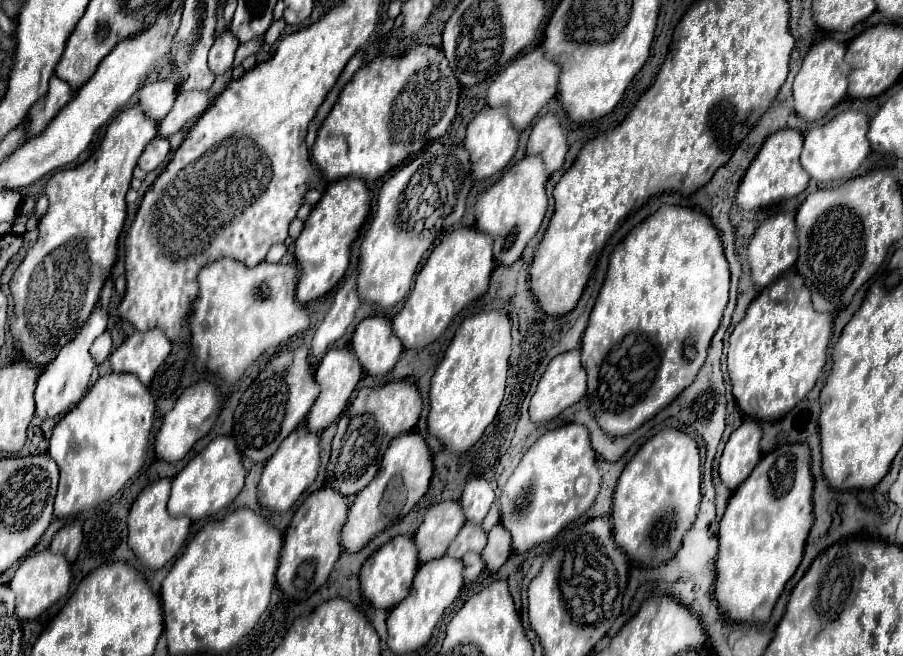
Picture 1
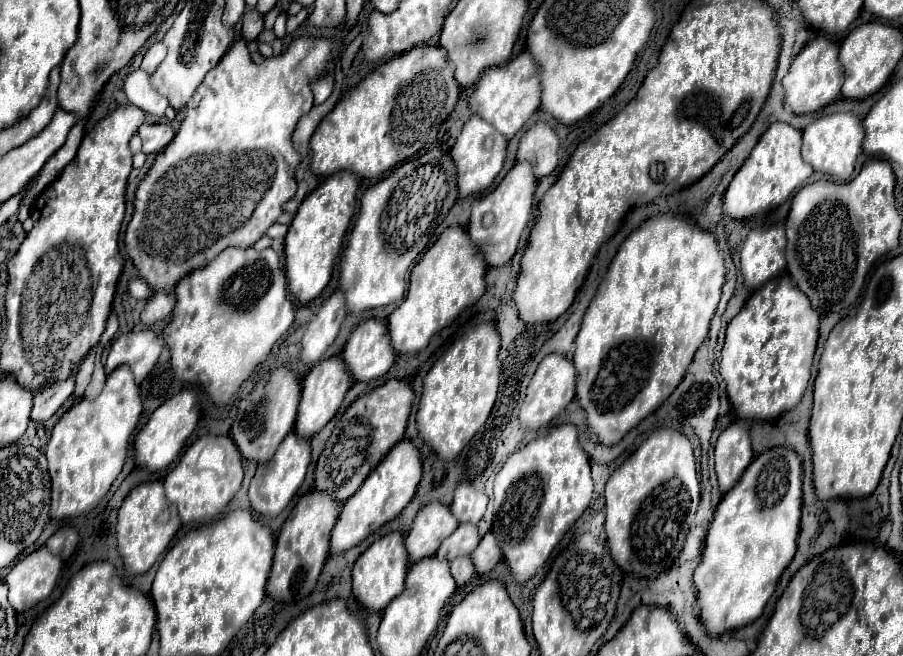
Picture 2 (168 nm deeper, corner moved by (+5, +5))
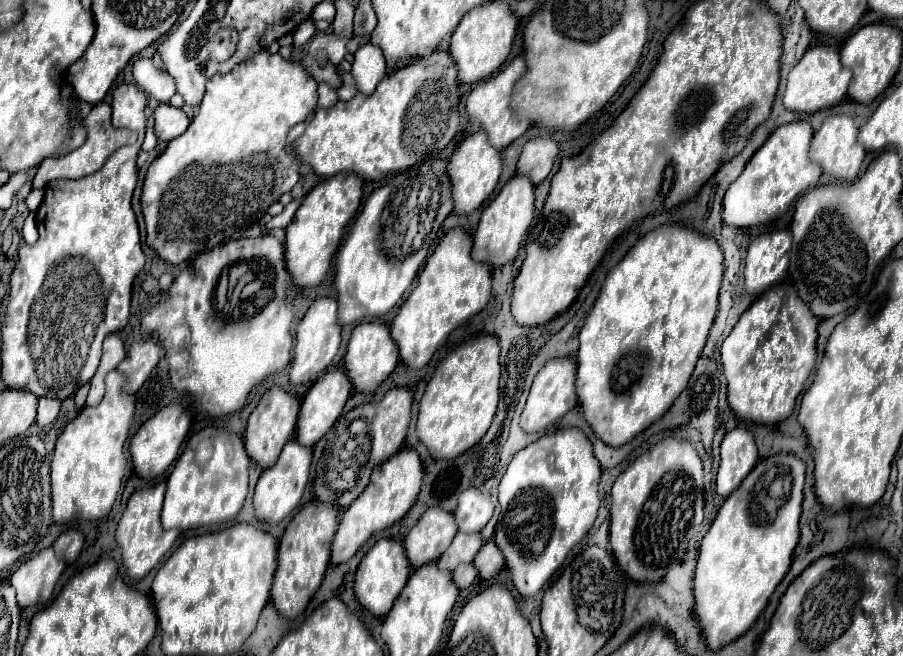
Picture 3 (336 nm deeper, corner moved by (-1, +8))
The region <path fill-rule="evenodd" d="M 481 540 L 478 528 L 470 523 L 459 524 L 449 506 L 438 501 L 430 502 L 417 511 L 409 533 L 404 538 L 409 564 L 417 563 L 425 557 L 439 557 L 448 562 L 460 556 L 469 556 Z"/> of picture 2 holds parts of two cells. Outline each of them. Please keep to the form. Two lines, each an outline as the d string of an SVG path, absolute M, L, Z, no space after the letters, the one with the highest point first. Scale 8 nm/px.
M438 501L423 506L417 511L409 533L404 538L409 564L435 556L442 541L458 527L458 520L449 506Z
M470 523L459 524L452 535L442 541L435 557L452 562L460 556L469 556L481 540L478 528Z

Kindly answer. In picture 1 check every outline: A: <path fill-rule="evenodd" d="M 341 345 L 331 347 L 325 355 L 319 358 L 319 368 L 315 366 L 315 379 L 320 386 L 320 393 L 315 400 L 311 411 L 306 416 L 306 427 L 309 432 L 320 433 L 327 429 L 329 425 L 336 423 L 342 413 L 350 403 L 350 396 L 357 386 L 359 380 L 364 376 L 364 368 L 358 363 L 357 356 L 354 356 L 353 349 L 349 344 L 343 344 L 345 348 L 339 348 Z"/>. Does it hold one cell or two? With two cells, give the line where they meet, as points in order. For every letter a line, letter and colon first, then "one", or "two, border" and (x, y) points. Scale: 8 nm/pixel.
A: one

